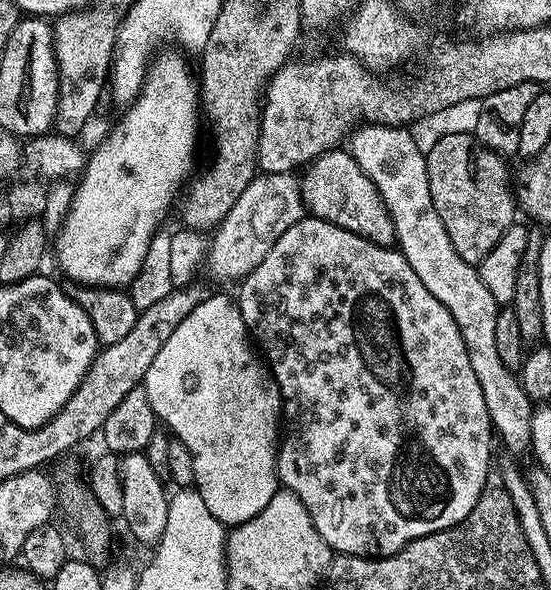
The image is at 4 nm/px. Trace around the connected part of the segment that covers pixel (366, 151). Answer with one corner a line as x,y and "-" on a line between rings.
367,125
360,126
352,134
351,152
359,163
359,167
371,179
371,183
377,185
381,198
395,223
397,231
396,248
411,263
411,271
419,275
423,287
451,311
451,319
459,327
463,335
463,343
467,343
467,355
471,355
471,368
475,370
475,376
479,379
479,387
483,390
483,400
487,403
489,417
493,420
496,436
513,453
530,452
533,436
531,435
531,419
535,408
534,402
523,391
518,374
504,365
503,359
499,359
498,349
495,348
495,321
499,310
495,295
487,291
483,279
479,279
476,265
463,263
459,259
459,251
451,247
451,239
447,239
447,227
443,227
443,219
439,219
439,211
433,209
431,203
431,187
427,187
427,163
423,149
417,146
415,138
409,134
410,130
395,125

